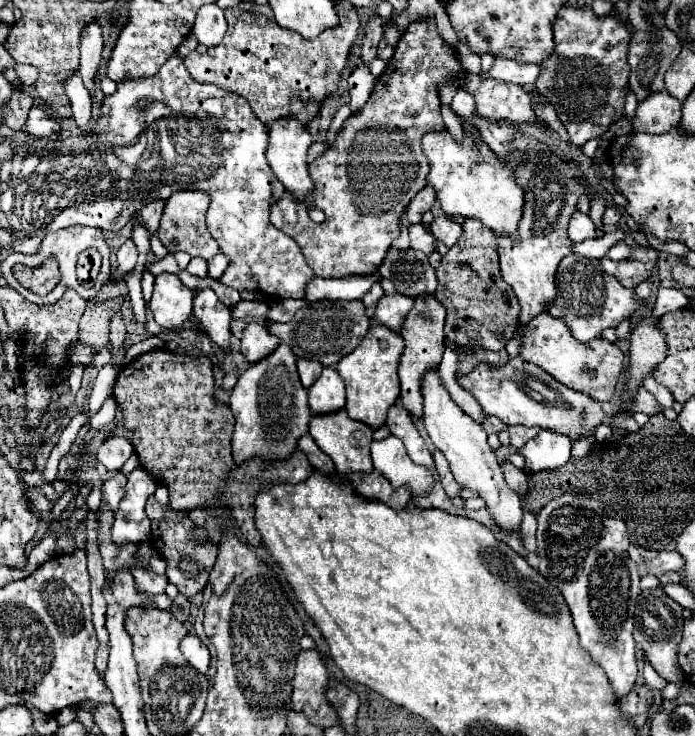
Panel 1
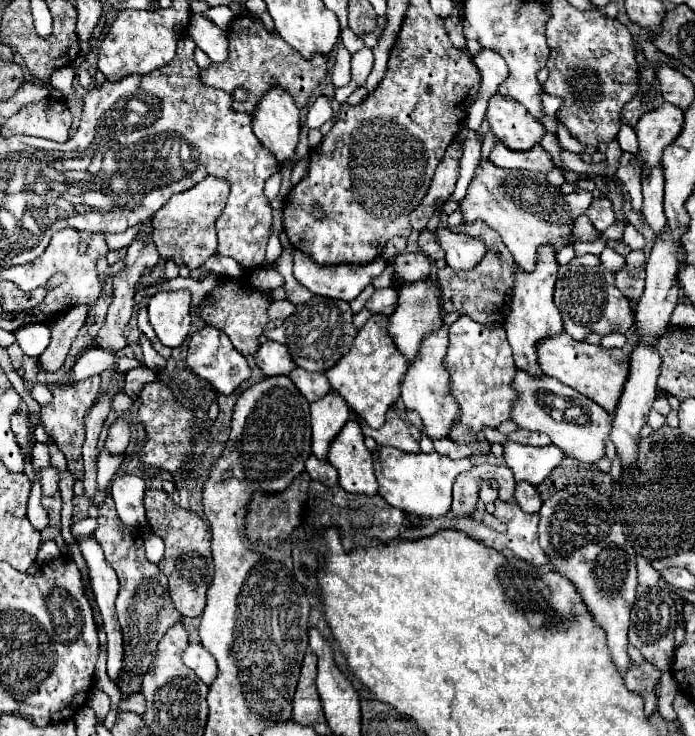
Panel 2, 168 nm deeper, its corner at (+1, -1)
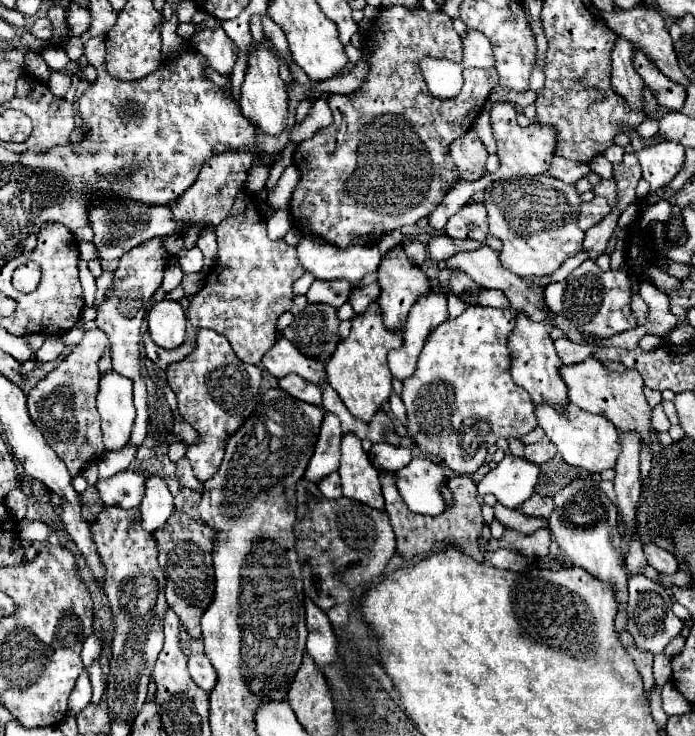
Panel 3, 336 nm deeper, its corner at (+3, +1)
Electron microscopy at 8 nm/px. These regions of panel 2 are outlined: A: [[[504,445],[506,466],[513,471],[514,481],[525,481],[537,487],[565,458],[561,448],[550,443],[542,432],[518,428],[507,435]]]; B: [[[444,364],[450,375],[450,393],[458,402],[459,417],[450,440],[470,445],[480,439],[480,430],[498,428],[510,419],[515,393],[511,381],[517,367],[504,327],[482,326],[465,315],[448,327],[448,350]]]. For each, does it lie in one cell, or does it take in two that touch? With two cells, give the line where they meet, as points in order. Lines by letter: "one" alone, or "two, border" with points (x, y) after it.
A: two, border (508, 441), (530, 445), (550, 443)
B: one

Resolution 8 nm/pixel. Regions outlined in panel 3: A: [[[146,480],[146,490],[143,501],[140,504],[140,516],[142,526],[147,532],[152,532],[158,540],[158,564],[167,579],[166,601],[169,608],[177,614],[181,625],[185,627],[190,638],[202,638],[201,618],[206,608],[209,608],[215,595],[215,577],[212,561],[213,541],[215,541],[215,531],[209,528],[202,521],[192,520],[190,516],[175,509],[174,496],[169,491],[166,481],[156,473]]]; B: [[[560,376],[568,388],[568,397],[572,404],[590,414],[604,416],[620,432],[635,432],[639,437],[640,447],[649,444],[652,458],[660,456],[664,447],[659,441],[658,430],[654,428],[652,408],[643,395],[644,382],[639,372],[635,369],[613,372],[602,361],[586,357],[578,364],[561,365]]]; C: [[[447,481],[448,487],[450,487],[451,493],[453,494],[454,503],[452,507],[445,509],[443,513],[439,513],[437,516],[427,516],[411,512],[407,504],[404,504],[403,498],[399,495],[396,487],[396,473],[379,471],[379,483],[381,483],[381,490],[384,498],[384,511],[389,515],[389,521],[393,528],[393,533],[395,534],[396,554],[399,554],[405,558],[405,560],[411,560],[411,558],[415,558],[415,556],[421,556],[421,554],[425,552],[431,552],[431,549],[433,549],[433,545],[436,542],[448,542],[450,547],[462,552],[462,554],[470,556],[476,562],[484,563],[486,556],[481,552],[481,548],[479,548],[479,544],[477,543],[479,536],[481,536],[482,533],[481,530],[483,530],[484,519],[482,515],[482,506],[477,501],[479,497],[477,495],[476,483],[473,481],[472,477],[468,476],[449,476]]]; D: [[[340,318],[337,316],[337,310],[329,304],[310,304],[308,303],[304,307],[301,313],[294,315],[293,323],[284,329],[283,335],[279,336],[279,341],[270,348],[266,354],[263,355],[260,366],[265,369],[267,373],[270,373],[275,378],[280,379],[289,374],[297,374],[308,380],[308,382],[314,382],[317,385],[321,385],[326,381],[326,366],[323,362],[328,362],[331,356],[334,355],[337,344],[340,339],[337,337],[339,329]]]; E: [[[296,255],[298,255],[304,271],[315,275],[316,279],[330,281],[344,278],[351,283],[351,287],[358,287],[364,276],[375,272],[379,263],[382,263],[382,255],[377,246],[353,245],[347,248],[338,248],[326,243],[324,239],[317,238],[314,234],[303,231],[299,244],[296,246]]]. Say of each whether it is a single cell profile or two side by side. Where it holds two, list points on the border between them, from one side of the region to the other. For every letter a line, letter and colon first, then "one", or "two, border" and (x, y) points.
A: two, border (174, 508), (166, 521), (154, 533)
B: one
C: one
D: two, border (281, 336), (286, 337), (309, 358), (316, 358), (322, 363)
E: one

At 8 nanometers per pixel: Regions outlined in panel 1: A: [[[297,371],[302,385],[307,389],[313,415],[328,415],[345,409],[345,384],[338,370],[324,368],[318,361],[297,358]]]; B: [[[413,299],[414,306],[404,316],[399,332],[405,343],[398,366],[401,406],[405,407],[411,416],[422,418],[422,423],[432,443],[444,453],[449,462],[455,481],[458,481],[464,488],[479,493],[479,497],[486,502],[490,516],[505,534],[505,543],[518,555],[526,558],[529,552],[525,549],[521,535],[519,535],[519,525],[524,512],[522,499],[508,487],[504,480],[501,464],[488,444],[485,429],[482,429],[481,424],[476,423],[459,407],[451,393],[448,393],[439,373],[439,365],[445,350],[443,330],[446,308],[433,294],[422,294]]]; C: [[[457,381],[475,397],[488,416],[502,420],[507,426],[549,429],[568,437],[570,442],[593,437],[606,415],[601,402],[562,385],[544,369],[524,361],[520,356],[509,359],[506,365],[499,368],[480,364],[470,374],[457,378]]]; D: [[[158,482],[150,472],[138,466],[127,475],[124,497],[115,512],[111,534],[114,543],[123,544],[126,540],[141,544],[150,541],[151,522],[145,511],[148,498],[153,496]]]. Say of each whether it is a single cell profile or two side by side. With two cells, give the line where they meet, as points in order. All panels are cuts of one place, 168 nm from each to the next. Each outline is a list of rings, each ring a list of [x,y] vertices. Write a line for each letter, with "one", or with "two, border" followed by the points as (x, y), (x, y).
A: two, border (325, 368), (309, 387), (309, 390)
B: two, border (438, 368), (428, 368), (421, 376), (419, 385), (422, 397), (421, 416)
C: one
D: one

